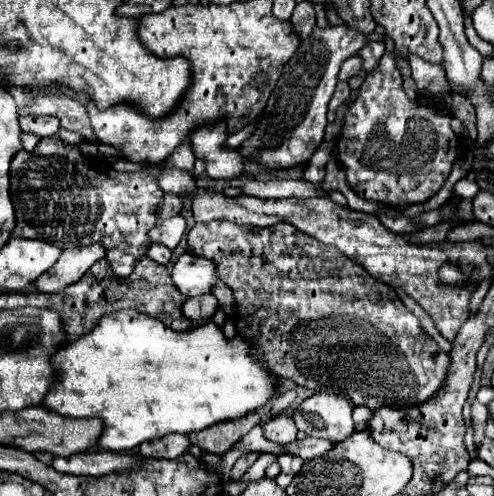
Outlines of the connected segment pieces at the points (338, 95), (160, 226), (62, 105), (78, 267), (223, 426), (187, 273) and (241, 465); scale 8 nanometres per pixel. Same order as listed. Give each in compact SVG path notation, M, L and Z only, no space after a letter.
M339 82L337 84L337 90L335 90L335 94L333 94L333 98L331 98L331 102L329 102L329 110L331 112L335 112L347 98L349 98L349 92L351 92L351 88L349 88L349 84L347 82Z
M173 216L167 220L157 220L155 228L151 230L151 240L165 244L167 248L175 248L185 232L185 220L183 216Z
M65 94L37 96L35 104L25 108L25 110L19 110L19 114L55 116L61 122L61 128L81 134L85 138L85 142L89 142L89 144L97 142L97 136L93 134L93 128L91 128L91 122L89 122L87 108L81 102L77 102L77 100L73 100Z
M99 244L83 246L77 250L63 250L61 258L53 264L53 270L41 274L41 278L33 282L33 288L37 292L49 292L49 294L59 292L69 284L77 282L91 268L91 264L95 264L103 256L105 250Z
M249 412L249 414L245 414L245 418L237 418L235 422L219 422L217 426L211 426L209 434L211 434L211 442L213 442L213 452L229 450L257 424L259 424L259 414Z
M183 252L171 272L173 284L183 296L211 294L213 286L221 280L217 274L217 264L205 256L195 256Z
M247 454L247 456L241 456L241 458L235 462L233 470L231 470L231 480L239 480L239 478L247 472L247 468L249 468L257 458L259 458L259 454Z

